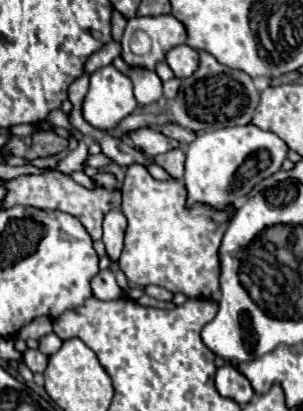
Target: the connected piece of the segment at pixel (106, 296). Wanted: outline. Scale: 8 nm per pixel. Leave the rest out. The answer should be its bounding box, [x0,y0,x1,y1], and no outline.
[91,269,121,301]

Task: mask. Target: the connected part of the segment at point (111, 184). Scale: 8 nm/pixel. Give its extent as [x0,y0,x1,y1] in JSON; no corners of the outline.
[92,172,119,188]

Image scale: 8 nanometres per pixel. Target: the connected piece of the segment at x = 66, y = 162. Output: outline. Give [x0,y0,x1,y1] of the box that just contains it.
[57,139,87,175]

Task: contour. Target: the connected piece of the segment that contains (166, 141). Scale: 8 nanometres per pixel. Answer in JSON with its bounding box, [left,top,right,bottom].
[129,129,181,157]

